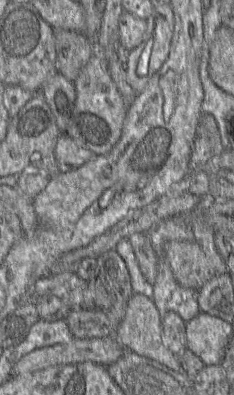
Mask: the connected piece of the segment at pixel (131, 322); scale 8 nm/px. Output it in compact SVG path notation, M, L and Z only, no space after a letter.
M133 294L126 303L124 316L118 325L115 336L125 351L155 360L174 371L182 371L179 357L174 355L163 343L162 319L152 299L142 294Z

